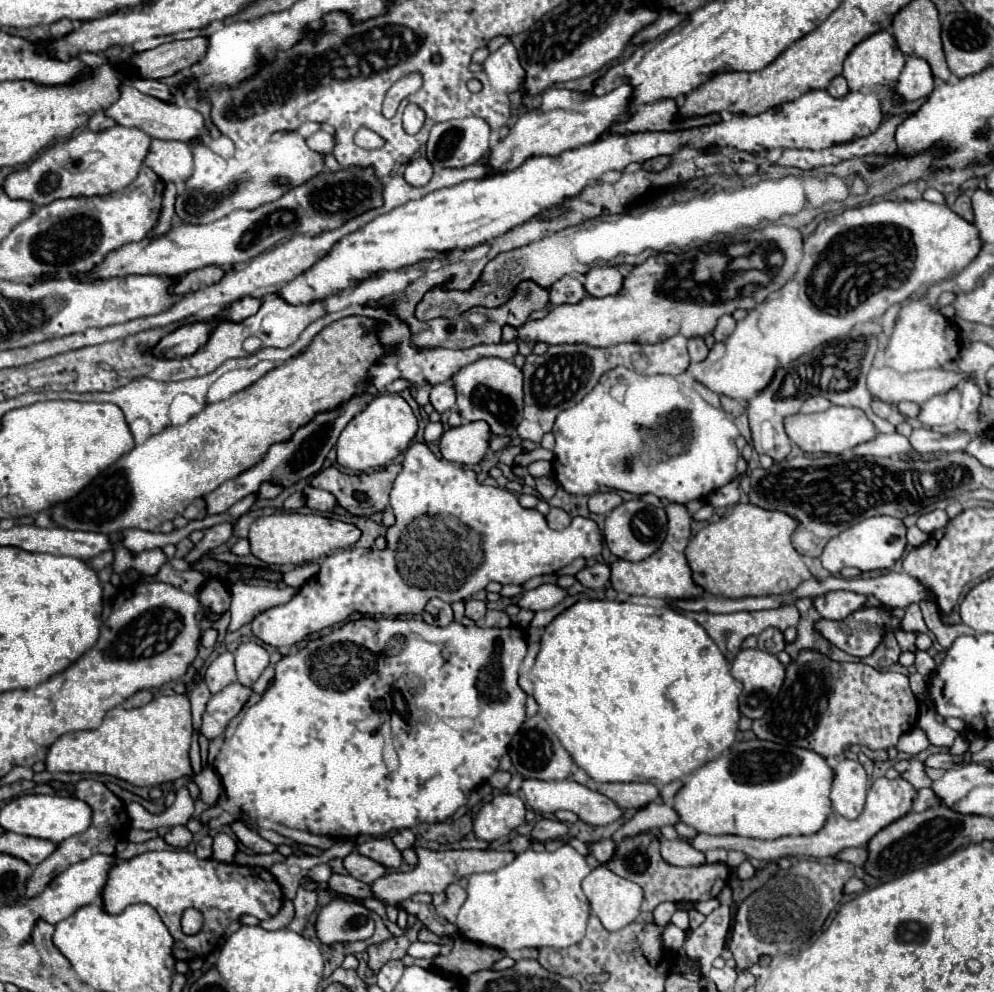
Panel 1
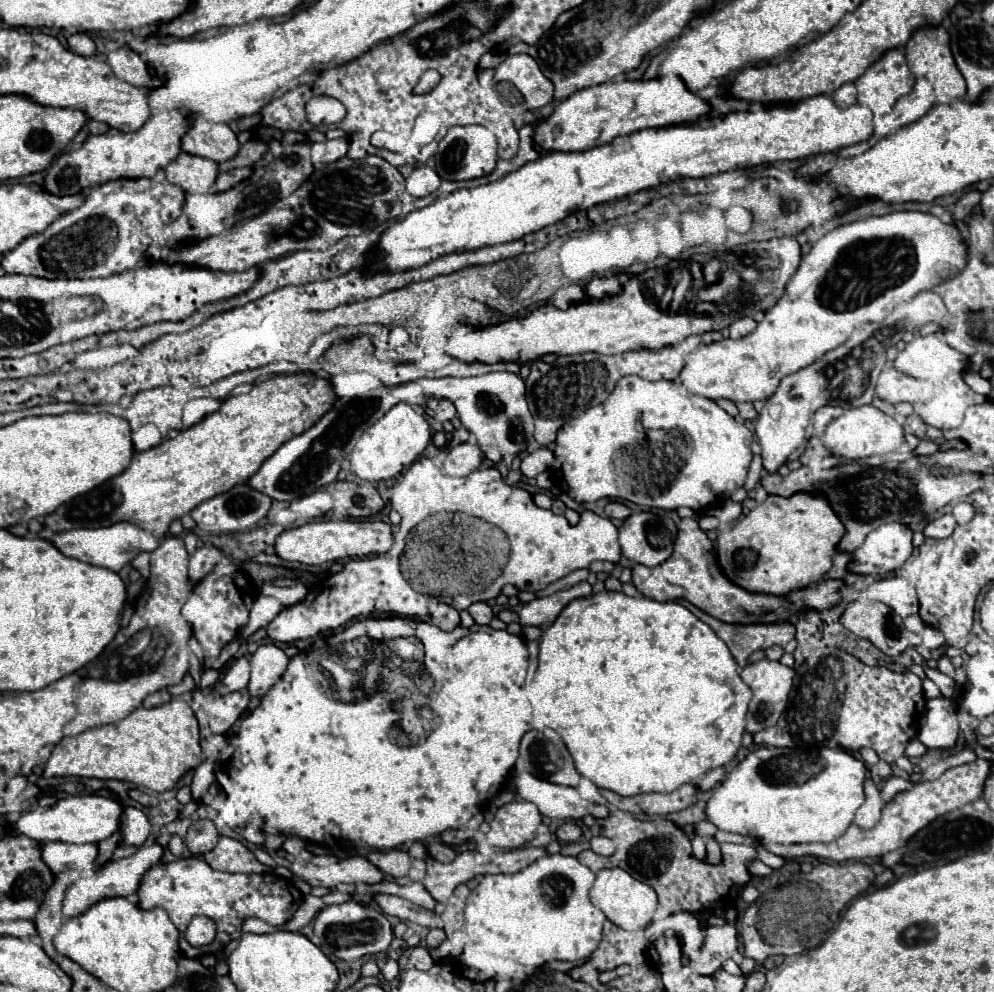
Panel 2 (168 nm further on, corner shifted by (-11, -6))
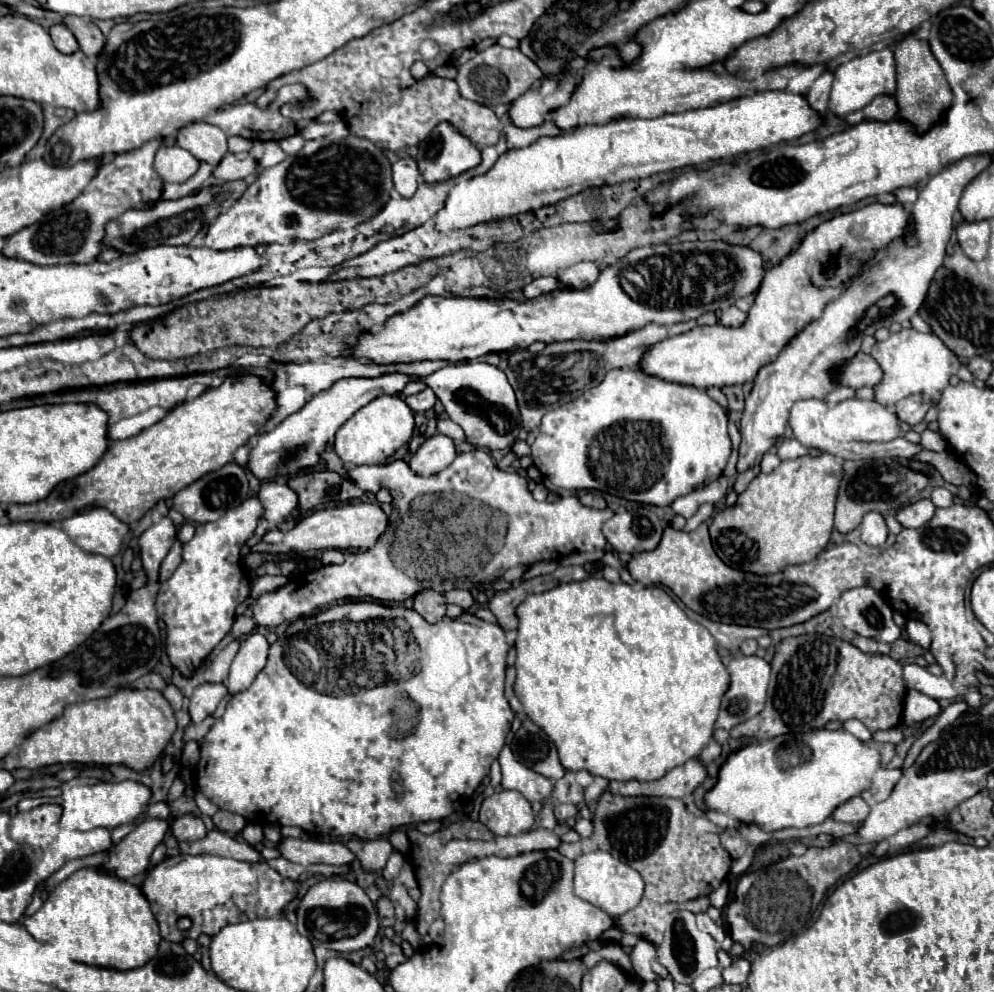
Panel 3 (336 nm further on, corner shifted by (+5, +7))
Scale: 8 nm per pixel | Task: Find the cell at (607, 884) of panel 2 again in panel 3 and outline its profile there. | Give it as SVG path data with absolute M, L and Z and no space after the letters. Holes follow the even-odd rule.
M596 850L590 854L582 854L574 860L574 894L594 906L598 906L600 910L604 910L608 916L618 918L624 912L632 910L642 894L644 894L644 880L642 876L630 868L628 864L620 862L618 858L614 858L612 854L604 852L604 850Z

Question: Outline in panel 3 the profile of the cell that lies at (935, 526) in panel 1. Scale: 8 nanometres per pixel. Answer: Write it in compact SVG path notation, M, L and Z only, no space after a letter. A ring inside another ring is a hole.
M918 500L918 502L908 504L902 510L898 510L896 520L904 528L920 528L934 516L934 510L936 510L936 506L932 504L932 500Z

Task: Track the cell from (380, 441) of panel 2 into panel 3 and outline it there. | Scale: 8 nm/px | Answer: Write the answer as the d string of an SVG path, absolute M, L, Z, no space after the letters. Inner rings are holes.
M378 396L364 408L360 408L350 420L346 420L336 432L334 450L346 466L384 464L402 446L410 442L414 434L414 414L400 396Z

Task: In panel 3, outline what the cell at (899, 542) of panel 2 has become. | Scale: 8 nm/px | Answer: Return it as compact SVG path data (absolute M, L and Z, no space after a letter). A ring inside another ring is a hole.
M868 512L860 524L860 534L862 542L866 542L868 546L884 546L888 538L888 528L882 514Z

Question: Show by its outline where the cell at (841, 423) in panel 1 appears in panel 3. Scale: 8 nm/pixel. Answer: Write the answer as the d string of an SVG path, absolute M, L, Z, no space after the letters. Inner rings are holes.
M848 398L840 404L828 408L822 424L828 438L834 440L858 440L858 442L890 442L902 436L898 416L890 412L886 406L880 406L876 400L858 400Z

